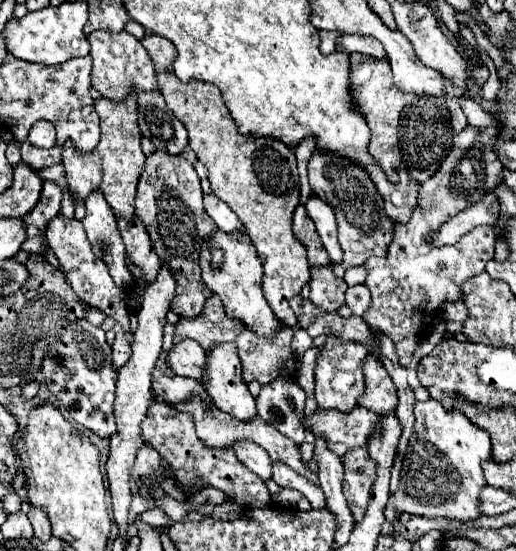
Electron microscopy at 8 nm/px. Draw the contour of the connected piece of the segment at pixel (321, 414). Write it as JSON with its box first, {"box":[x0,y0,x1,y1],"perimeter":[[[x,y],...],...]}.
{"box":[302,406,382,456],"perimeter":[[[358,406],[348,414],[340,410],[318,408],[312,418],[302,418],[302,422],[316,436],[324,436],[330,450],[344,456],[352,448],[368,446],[370,438],[374,438],[378,426],[382,424],[382,418],[382,414],[374,414]]]}

